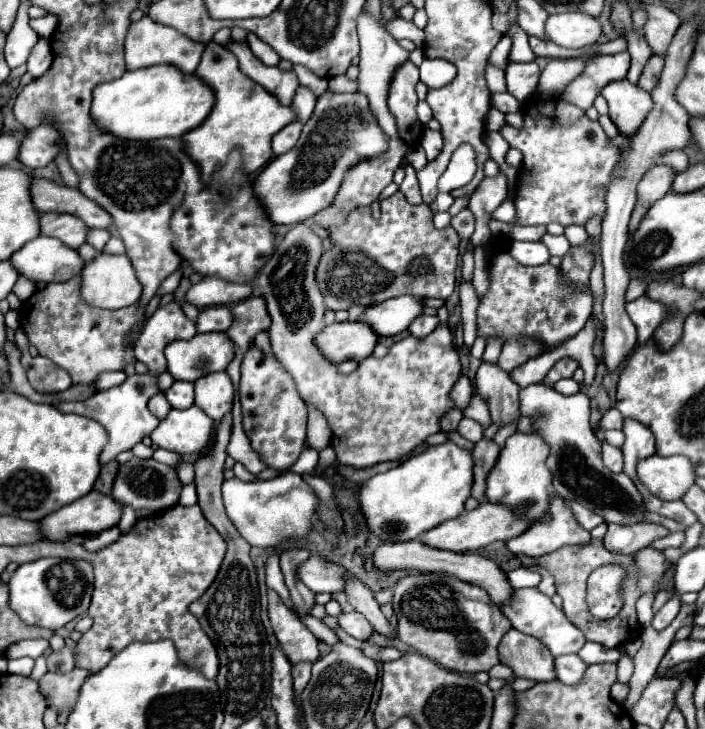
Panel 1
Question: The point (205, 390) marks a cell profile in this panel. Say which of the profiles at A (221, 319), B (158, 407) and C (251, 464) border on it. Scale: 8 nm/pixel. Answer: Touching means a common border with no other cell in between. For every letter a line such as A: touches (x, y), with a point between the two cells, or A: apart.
A: apart
B: apart
C: touches (232, 402)

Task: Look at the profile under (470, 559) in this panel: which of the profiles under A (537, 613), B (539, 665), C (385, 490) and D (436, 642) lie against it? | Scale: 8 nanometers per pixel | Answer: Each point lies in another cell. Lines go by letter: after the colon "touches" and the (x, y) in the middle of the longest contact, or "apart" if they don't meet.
A: touches (508, 597)
B: apart
C: touches (400, 541)
D: touches (459, 580)

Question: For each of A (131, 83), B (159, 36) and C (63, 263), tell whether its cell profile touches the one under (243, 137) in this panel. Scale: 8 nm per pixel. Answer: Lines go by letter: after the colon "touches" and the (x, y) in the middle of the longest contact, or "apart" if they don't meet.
A: touches (213, 105)
B: touches (201, 58)
C: apart

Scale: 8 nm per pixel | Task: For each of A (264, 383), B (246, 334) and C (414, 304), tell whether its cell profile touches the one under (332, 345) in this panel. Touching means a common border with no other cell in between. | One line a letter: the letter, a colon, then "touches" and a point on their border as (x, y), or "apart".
A: apart
B: apart
C: touches (370, 326)

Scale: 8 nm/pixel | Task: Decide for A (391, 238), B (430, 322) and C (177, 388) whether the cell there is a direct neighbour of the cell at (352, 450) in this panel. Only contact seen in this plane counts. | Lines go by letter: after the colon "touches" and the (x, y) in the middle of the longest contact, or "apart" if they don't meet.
A: touches (317, 283)
B: touches (427, 335)
C: apart

